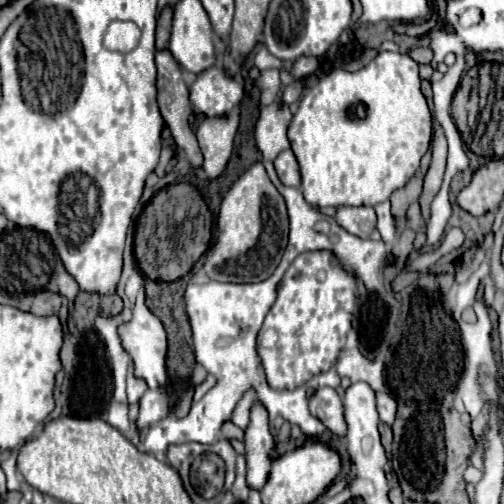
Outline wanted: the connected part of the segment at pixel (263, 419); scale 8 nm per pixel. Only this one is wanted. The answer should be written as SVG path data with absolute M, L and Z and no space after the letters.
M254 402L250 408L250 424L244 430L246 484L250 490L262 490L262 486L268 482L274 444L276 440L270 434L268 412L260 402Z

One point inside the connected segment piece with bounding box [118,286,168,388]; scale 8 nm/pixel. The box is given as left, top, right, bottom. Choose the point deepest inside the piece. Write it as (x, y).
(144, 338)

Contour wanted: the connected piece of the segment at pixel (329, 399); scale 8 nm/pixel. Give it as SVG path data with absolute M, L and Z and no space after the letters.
M318 388L310 398L310 412L336 436L344 438L348 426L344 424L344 404L336 390Z

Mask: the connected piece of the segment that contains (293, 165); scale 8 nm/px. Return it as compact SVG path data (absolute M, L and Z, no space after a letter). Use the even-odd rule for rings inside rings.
M284 150L274 160L274 166L284 186L300 186L300 168L298 168L298 162L292 150Z

